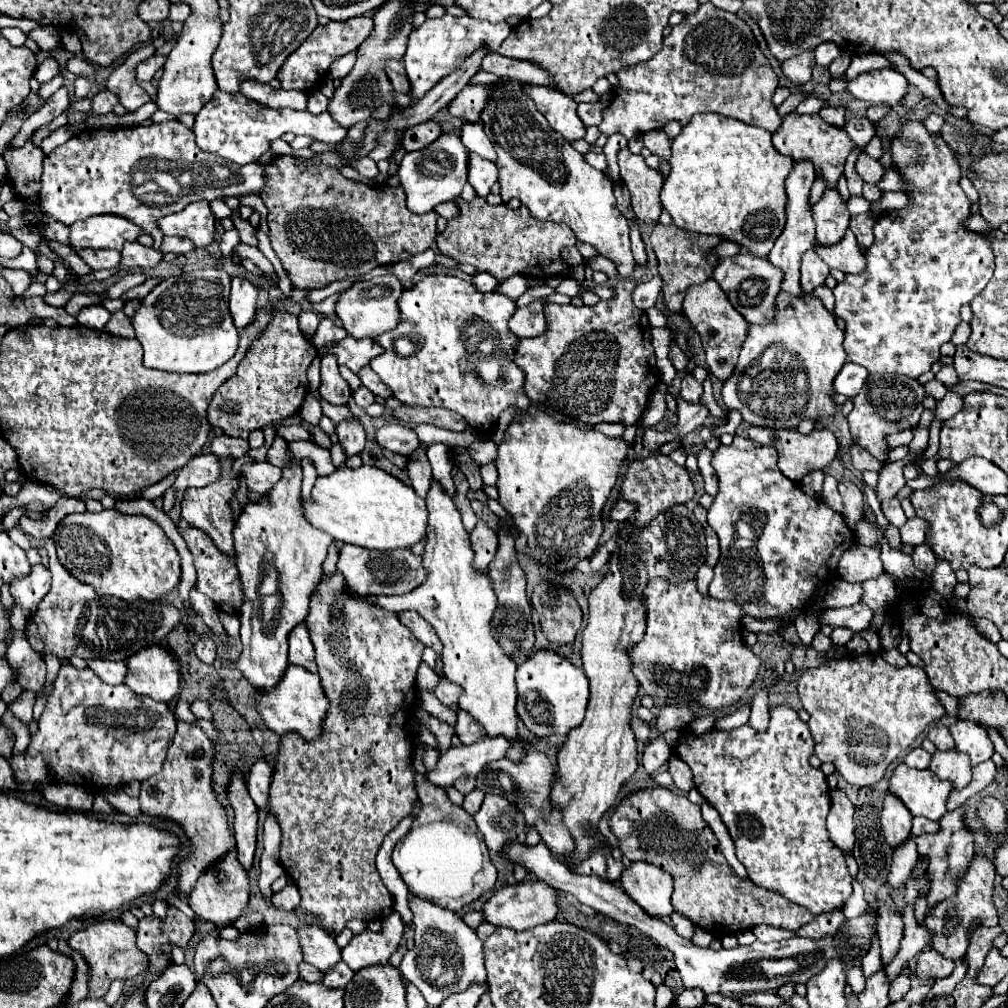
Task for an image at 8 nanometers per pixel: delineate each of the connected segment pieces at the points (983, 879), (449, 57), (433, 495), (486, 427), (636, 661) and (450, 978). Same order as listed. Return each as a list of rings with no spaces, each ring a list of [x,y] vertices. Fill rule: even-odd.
[[[973,855],[973,863],[969,863],[963,877],[957,879],[957,891],[949,899],[937,903],[937,907],[925,913],[923,927],[931,933],[931,949],[941,953],[947,959],[961,959],[969,947],[971,929],[975,925],[995,927],[999,923],[997,909],[993,905],[993,881],[995,881],[995,867],[989,857]]]
[[[443,15],[439,19],[427,19],[421,27],[413,29],[409,35],[407,51],[403,55],[403,65],[407,71],[407,79],[411,83],[411,105],[419,101],[431,87],[435,87],[443,77],[453,73],[469,55],[473,55],[477,49],[487,49],[489,53],[495,53],[501,43],[511,33],[511,27],[507,23],[487,23],[487,21],[475,21],[471,17],[453,17]]]
[[[437,481],[431,483],[427,495],[427,511],[429,541],[423,553],[423,565],[429,571],[427,581],[409,595],[381,595],[373,597],[371,601],[393,613],[415,609],[425,621],[435,627],[443,643],[441,661],[445,677],[463,689],[463,693],[459,695],[459,707],[467,711],[487,731],[487,737],[505,737],[507,741],[511,741],[505,757],[513,763],[521,763],[527,747],[517,731],[517,665],[503,653],[503,649],[491,635],[489,621],[497,607],[493,583],[487,573],[477,573],[473,569],[473,549],[469,533],[463,529],[461,515],[453,503],[453,497],[449,497]]]
[[[429,275],[413,289],[405,289],[401,293],[399,325],[379,335],[377,343],[383,345],[385,353],[371,359],[371,369],[381,377],[381,381],[389,387],[389,391],[401,391],[399,399],[403,403],[451,409],[463,419],[467,419],[469,427],[473,429],[481,427],[483,433],[493,433],[501,411],[509,407],[527,409],[531,405],[529,397],[523,391],[525,375],[513,361],[517,335],[507,325],[513,311],[515,301],[509,299],[507,295],[477,293],[473,285],[463,279]],[[403,343],[409,343],[411,351],[401,351]]]
[[[651,579],[643,589],[647,627],[643,641],[627,649],[633,661],[633,675],[639,679],[647,695],[671,699],[679,703],[699,703],[699,707],[715,711],[735,705],[751,689],[761,661],[743,647],[741,609],[737,603],[709,599],[697,591],[697,583],[667,583],[667,579]]]
[[[411,893],[409,909],[413,911],[415,947],[403,955],[399,971],[423,993],[425,1001],[431,1007],[439,1007],[441,1001],[451,993],[465,991],[471,983],[483,983],[487,979],[483,965],[483,943],[457,913],[441,909],[425,899],[417,899]]]

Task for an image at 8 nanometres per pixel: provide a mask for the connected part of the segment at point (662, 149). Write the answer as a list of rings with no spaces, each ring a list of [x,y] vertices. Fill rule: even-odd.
[[[655,129],[655,131],[649,131],[643,135],[643,143],[653,155],[657,155],[661,159],[661,165],[657,167],[657,171],[661,175],[667,175],[669,173],[669,157],[671,157],[671,139],[665,135],[663,129]]]

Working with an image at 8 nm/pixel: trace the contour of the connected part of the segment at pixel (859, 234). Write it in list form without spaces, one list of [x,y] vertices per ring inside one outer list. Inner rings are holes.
[[[863,213],[863,215],[853,215],[851,217],[851,231],[855,233],[859,245],[863,249],[871,247],[871,243],[875,241],[875,235],[873,235],[873,225],[877,223],[877,217],[873,213]]]

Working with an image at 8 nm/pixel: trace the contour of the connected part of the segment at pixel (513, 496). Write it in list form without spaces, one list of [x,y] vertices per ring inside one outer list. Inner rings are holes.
[[[529,407],[523,417],[509,423],[503,441],[499,443],[497,471],[499,471],[499,503],[509,511],[517,531],[527,537],[531,557],[543,565],[561,565],[573,569],[581,559],[591,557],[603,533],[603,505],[617,481],[619,465],[627,457],[629,445],[617,437],[611,439],[595,429],[577,427],[573,423],[557,421],[537,407]]]

